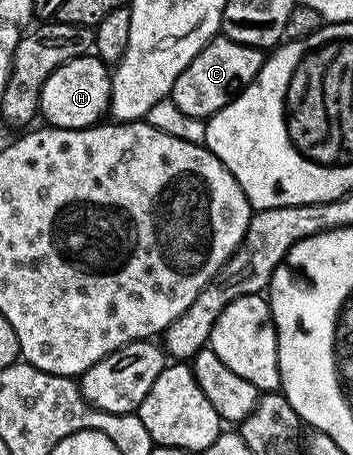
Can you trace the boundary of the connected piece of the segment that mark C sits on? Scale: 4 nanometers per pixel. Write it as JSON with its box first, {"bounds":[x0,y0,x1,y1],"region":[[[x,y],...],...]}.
{"bounds":[171,36,265,119],"region":[[[217,36],[208,42],[190,60],[190,64],[174,80],[174,88],[171,92],[171,100],[186,116],[209,119],[228,105],[245,86],[252,83],[262,68],[265,51],[259,46],[247,46],[241,42],[235,42],[223,36]]]}

